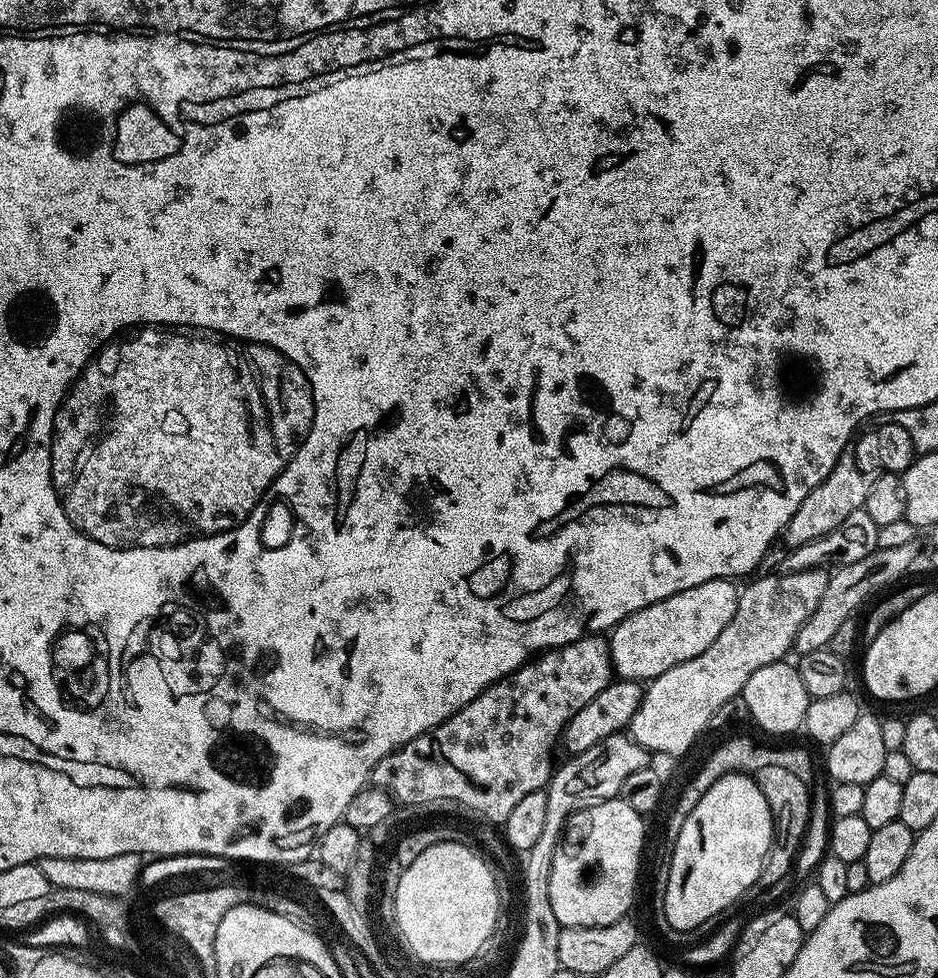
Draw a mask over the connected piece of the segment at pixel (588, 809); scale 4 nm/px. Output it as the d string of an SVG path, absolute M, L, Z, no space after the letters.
M614 799L589 803L573 812L556 848L548 879L548 901L561 928L606 926L629 915L628 907L636 896L636 875L644 852L645 817L635 812L627 800Z

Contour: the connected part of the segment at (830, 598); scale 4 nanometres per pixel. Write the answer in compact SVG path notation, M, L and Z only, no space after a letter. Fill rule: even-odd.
M915 543L897 546L891 548L891 550L882 550L877 547L872 553L867 554L866 558L861 558L858 562L850 562L849 565L837 567L828 577L828 585L826 590L822 590L822 599L818 602L814 614L810 614L810 618L802 626L802 630L798 630L794 645L795 651L800 656L805 656L814 650L829 647L833 643L831 640L843 630L844 623L860 607L863 609L881 590L905 579L903 576L907 574L908 567L916 560L916 547ZM887 584L892 585L887 586ZM879 588L884 589L879 590Z

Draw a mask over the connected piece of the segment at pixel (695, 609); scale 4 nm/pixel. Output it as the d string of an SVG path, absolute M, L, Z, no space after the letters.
M731 579L711 580L682 590L630 614L610 632L612 667L621 680L650 682L690 658L698 658L734 618L740 592Z

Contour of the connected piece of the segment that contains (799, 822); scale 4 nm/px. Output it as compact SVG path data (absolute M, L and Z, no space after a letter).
M763 766L754 773L754 779L762 794L766 794L766 802L770 806L774 841L771 850L768 851L768 859L764 861L764 869L760 872L758 884L759 887L772 888L792 868L792 859L795 858L796 851L800 848L800 839L808 828L812 796L808 793L810 784L783 766Z

